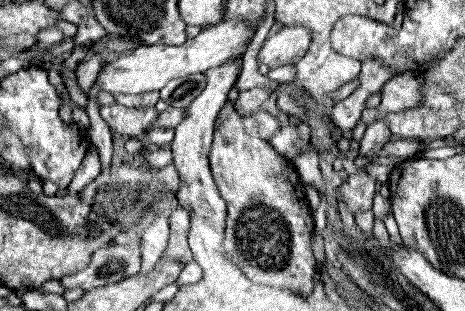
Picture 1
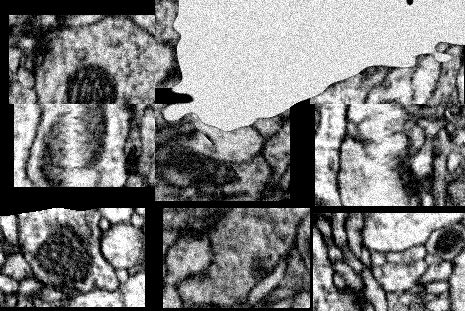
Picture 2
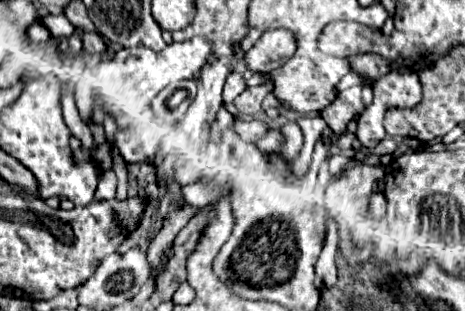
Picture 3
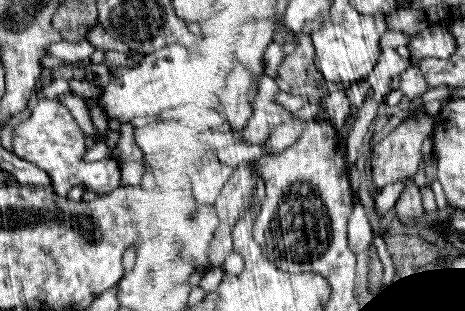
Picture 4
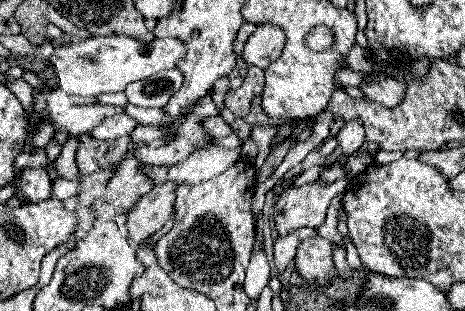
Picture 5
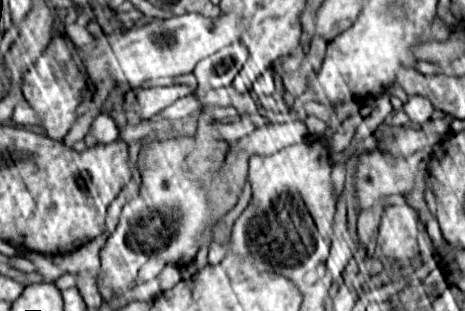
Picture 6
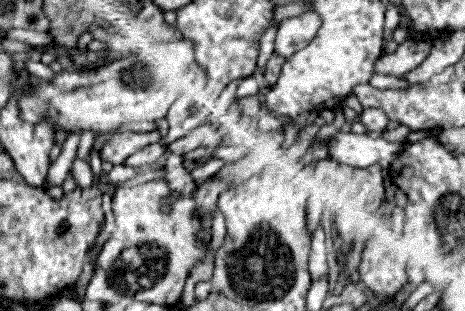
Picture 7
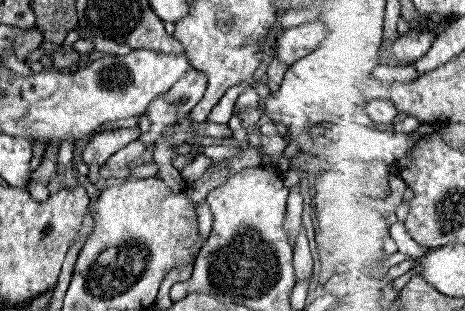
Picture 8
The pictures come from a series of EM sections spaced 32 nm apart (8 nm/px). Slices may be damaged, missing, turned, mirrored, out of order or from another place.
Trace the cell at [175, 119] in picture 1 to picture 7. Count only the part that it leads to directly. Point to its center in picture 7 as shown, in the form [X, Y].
[150, 154]

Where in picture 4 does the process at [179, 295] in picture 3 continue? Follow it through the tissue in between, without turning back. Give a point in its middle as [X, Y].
[234, 265]

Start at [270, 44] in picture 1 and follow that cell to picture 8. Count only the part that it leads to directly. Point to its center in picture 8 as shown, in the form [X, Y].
[296, 43]

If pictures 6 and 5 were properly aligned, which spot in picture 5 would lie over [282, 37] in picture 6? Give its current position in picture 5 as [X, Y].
[219, 63]

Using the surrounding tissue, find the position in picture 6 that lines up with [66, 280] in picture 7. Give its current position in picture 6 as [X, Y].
[86, 233]

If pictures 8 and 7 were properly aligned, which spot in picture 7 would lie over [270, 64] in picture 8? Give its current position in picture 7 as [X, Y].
[270, 56]

